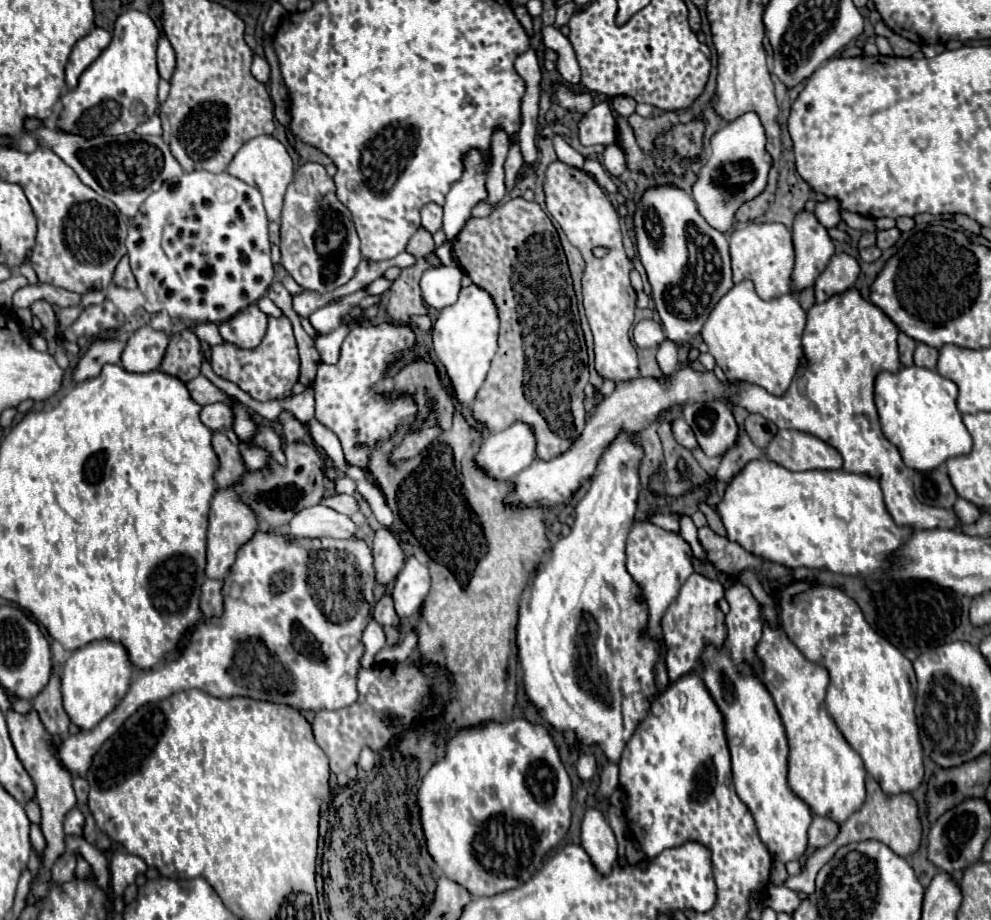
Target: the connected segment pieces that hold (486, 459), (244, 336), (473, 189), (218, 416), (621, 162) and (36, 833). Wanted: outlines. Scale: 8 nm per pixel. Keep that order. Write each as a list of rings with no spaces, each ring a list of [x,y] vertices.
[[[513,423],[509,429],[489,435],[481,451],[473,457],[477,469],[497,481],[509,481],[527,469],[535,457],[535,437],[525,423]]]
[[[253,303],[219,325],[221,337],[239,349],[257,349],[267,333],[267,315]]]
[[[471,149],[463,157],[463,175],[453,183],[443,205],[443,229],[447,233],[457,233],[469,219],[469,211],[487,199],[485,177],[491,169],[491,151]]]
[[[213,403],[213,405],[205,405],[199,413],[199,419],[205,427],[209,427],[211,431],[225,431],[227,427],[231,427],[233,423],[233,415],[231,409],[225,403]]]
[[[607,145],[605,153],[603,153],[603,165],[613,177],[619,177],[627,169],[623,149],[617,147],[617,145]]]
[[[31,823],[31,845],[37,849],[37,853],[41,853],[45,847],[45,839],[43,839],[41,827],[37,823]]]

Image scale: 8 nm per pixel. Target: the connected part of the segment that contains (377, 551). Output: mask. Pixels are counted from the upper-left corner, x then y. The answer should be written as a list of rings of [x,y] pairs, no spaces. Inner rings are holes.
[[[379,529],[373,541],[373,565],[375,565],[375,583],[391,585],[395,573],[403,569],[403,551],[399,545],[399,537],[389,529]]]

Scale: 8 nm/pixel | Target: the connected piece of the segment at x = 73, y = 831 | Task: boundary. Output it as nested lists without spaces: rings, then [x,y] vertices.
[[[71,809],[65,815],[65,823],[63,823],[65,833],[67,835],[83,835],[83,821],[85,821],[83,813],[79,809]]]

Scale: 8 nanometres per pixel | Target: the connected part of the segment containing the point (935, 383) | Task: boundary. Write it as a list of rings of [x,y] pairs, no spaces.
[[[903,367],[897,373],[881,371],[875,379],[875,405],[885,437],[899,449],[907,467],[931,471],[951,457],[967,455],[973,447],[971,435],[955,405],[957,385],[925,367]]]

